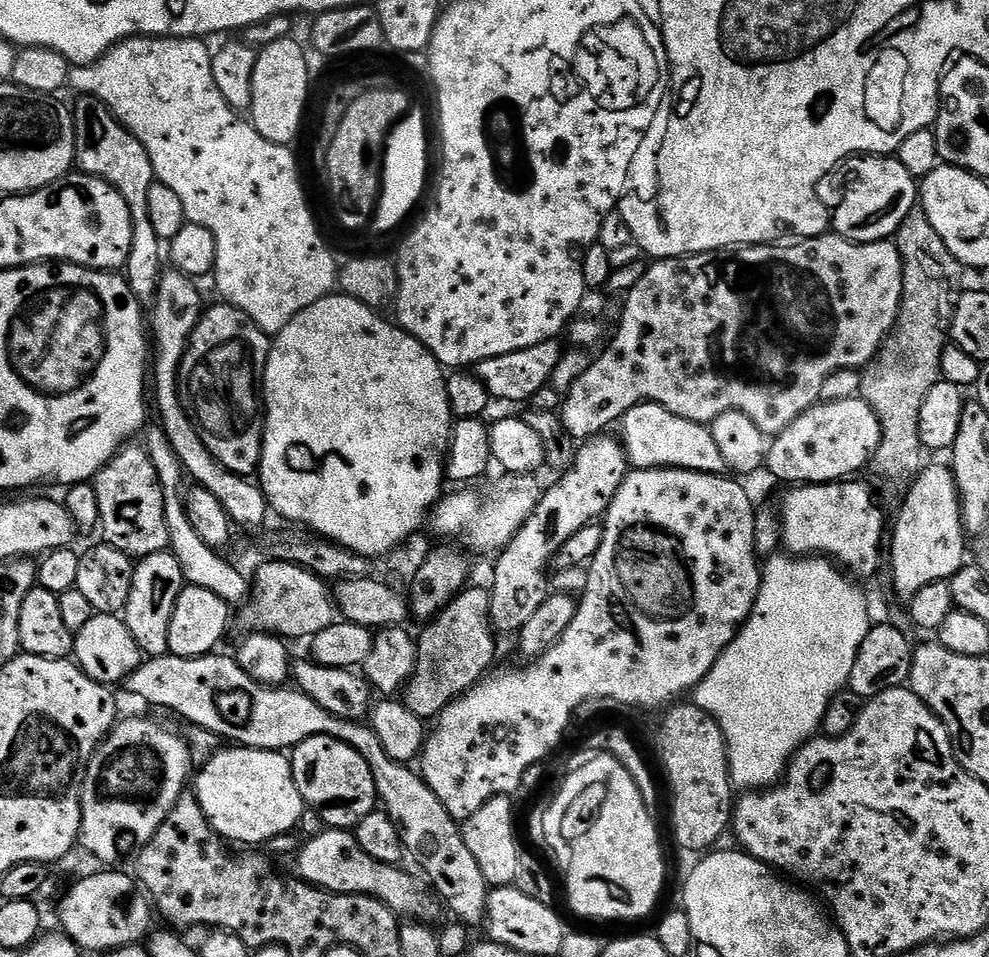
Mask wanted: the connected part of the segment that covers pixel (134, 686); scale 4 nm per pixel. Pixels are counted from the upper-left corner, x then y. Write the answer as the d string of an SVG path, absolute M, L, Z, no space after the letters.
M169 654L145 659L140 667L129 674L126 687L130 695L137 696L138 699L145 700L156 708L169 708L170 711L177 712L182 719L189 720L192 728L210 730L215 736L241 748L284 752L306 742L306 738L333 736L335 740L346 742L351 748L358 750L358 754L366 758L366 766L370 766L370 774L374 774L374 786L382 811L388 815L390 822L394 822L394 826L398 826L398 834L404 843L405 853L421 868L419 871L426 877L427 883L459 923L469 928L481 927L487 916L490 886L486 878L482 878L482 870L462 838L460 824L452 817L450 810L446 810L446 806L438 802L438 794L434 794L434 790L426 786L419 771L412 769L411 772L408 764L400 764L394 758L390 758L390 754L382 750L382 742L378 742L378 734L367 723L338 718L330 714L330 710L322 710L322 706L318 706L314 698L310 698L295 687L259 684L257 680L250 678L250 674L246 674L246 670L242 670L242 666L238 666L238 662L231 655L220 655L209 654L187 660Z

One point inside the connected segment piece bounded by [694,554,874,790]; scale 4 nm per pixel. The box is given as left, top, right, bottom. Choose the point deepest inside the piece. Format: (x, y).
(769, 690)

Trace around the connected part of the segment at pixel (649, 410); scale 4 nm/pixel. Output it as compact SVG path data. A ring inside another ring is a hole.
M639 404L630 410L619 420L618 439L624 446L624 453L628 455L629 465L637 468L681 468L687 472L701 472L702 474L714 474L723 476L729 471L726 458L722 458L720 447L714 443L714 434L711 427L698 422L690 422L690 418L682 418L670 410L666 410L660 404Z

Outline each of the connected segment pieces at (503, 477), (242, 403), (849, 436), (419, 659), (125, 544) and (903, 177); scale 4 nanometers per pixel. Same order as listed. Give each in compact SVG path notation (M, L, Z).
M500 474L497 480L489 479L471 490L456 490L453 496L445 495L431 513L430 528L432 524L433 534L445 536L448 539L445 541L460 544L465 541L469 553L499 554L515 538L520 527L527 522L530 514L538 506L542 487L540 488L536 479L537 477L532 474L527 476Z
M216 302L213 308L203 309L180 366L180 398L202 442L206 442L206 450L210 450L226 470L245 478L255 477L260 467L264 445L262 385L269 347L269 336L250 317L242 314L242 310L232 304Z
M843 400L842 402L830 402L815 404L810 410L806 410L782 434L778 434L769 443L767 471L772 471L776 480L785 480L788 486L807 486L810 484L830 484L843 481L845 478L855 477L856 472L867 469L872 462L872 456L878 450L882 430L874 410L865 400Z
M465 587L417 637L415 670L400 698L420 719L435 719L442 709L479 683L493 667L496 636L489 618L491 591L487 587L472 587Z
M132 447L121 448L94 478L100 515L98 532L104 535L101 536L103 543L114 550L122 550L122 554L133 558L143 558L168 548L166 510L158 470L154 470L154 462L150 462L147 448Z
M865 155L856 165L852 172L856 177L848 184L848 189L844 192L844 197L840 200L840 205L834 208L834 232L843 240L853 240L856 244L873 244L879 240L887 240L895 237L896 232L902 226L902 222L910 214L912 208L918 204L918 180L902 166L902 162L887 155L874 156Z

